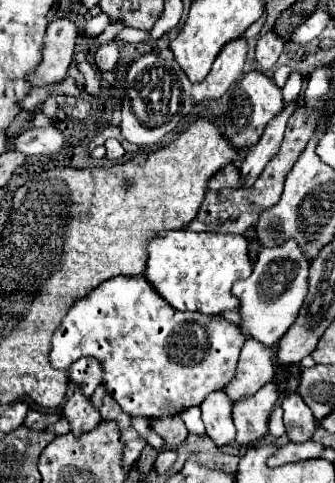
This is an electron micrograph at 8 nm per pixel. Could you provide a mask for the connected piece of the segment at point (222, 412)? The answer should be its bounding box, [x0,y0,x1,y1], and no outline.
[201,391,235,447]

